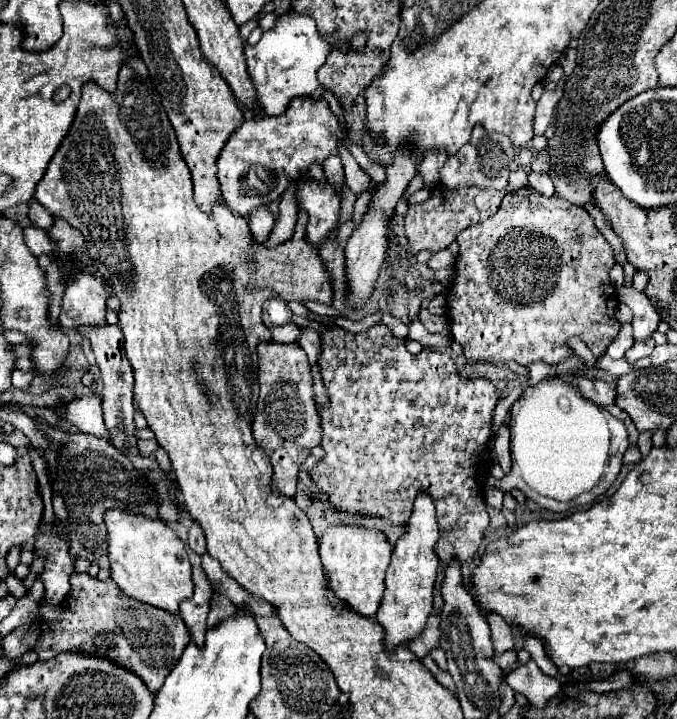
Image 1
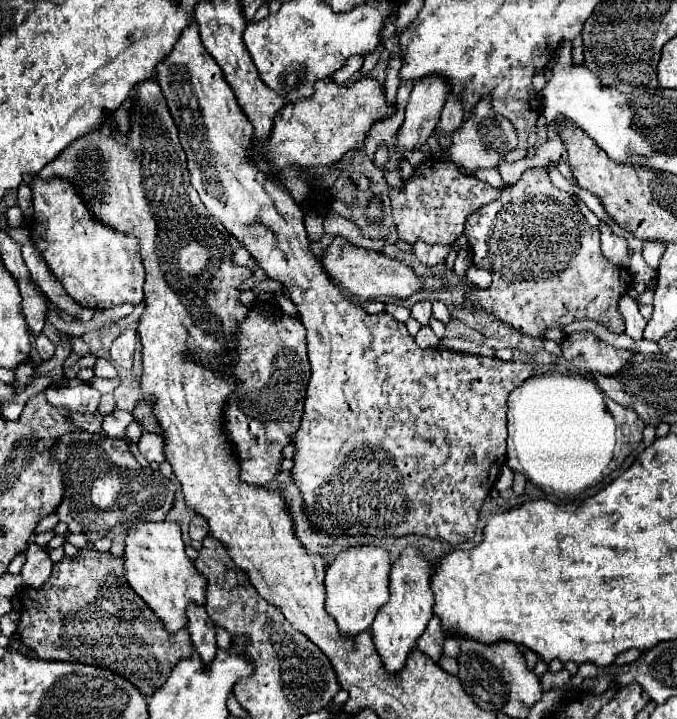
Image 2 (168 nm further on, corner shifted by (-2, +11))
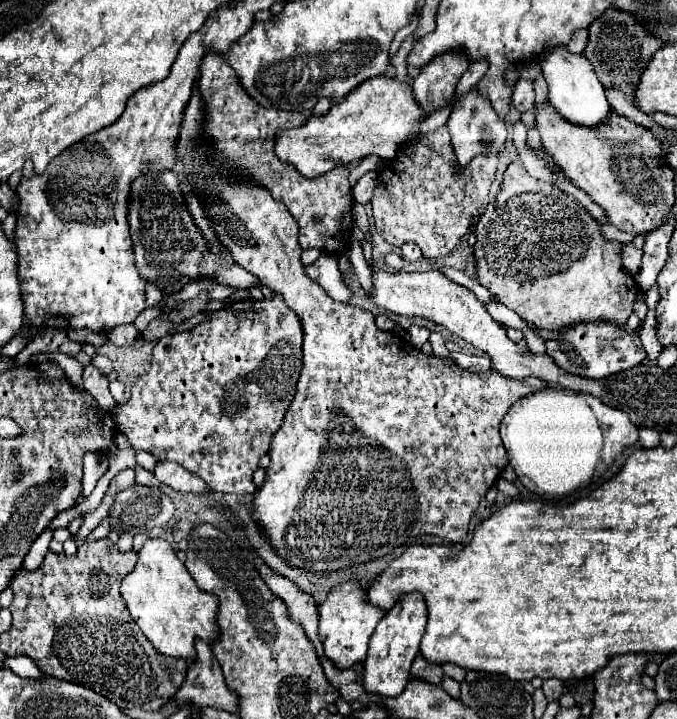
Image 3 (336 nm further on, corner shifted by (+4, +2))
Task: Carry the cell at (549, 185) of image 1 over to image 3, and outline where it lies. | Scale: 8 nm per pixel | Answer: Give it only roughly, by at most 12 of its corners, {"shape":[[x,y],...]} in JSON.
{"shape":[[611,224],[601,225],[605,239],[632,242],[634,233],[625,233]]}

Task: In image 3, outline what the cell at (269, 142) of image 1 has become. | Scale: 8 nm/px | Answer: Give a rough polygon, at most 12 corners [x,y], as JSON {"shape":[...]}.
{"shape":[[373,77],[325,115],[279,131],[305,177],[395,159],[419,131],[411,85]]}

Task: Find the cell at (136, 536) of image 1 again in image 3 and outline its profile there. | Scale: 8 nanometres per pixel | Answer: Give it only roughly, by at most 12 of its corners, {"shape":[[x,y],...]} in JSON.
{"shape":[[147,539],[121,595],[163,655],[217,639],[219,599],[165,539]]}

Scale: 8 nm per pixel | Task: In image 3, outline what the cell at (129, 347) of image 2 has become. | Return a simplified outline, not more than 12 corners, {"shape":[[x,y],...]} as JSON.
{"shape":[[121,325],[107,331],[113,345],[123,347],[135,341],[137,329]]}

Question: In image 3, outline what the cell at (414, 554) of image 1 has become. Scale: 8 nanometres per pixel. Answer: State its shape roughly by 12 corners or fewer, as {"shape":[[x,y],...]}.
{"shape":[[405,593],[369,641],[363,685],[397,697],[427,625],[421,593]]}

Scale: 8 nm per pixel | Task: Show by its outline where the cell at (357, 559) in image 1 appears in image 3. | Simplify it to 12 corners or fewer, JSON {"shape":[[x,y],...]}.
{"shape":[[359,581],[319,605],[325,655],[339,669],[365,661],[383,609]]}

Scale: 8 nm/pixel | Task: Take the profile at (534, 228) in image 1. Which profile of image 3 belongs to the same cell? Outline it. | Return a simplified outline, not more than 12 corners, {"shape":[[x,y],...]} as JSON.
{"shape":[[519,159],[477,281],[537,329],[625,325],[637,287],[587,209]]}

